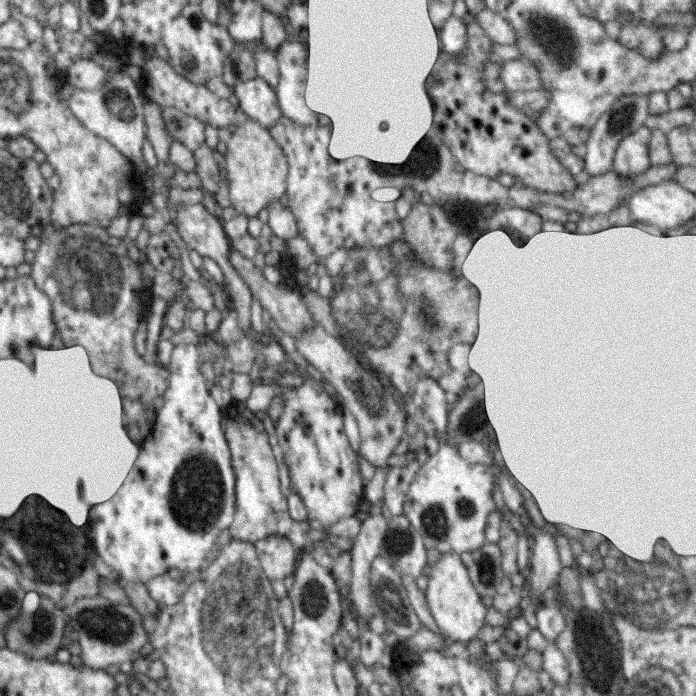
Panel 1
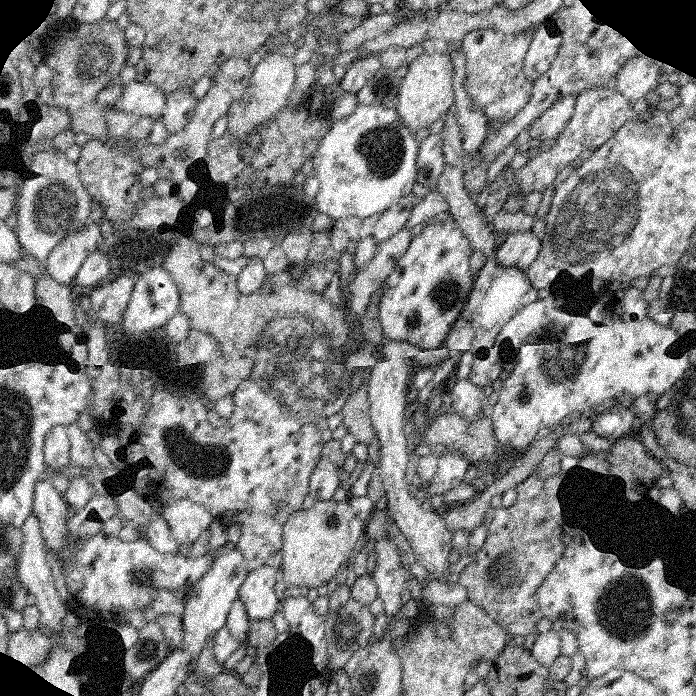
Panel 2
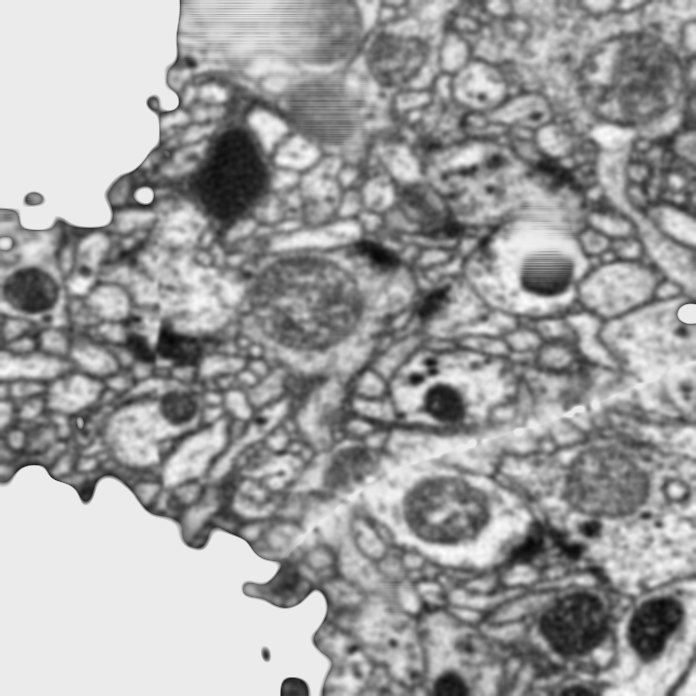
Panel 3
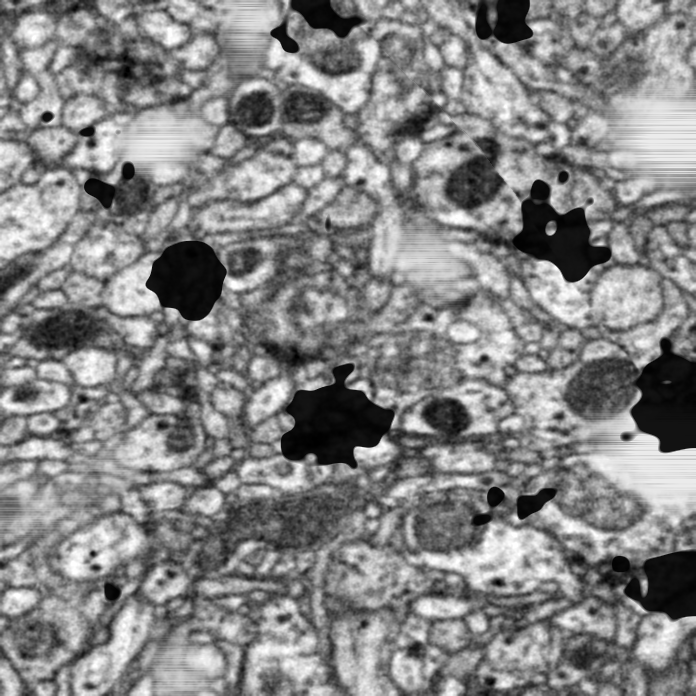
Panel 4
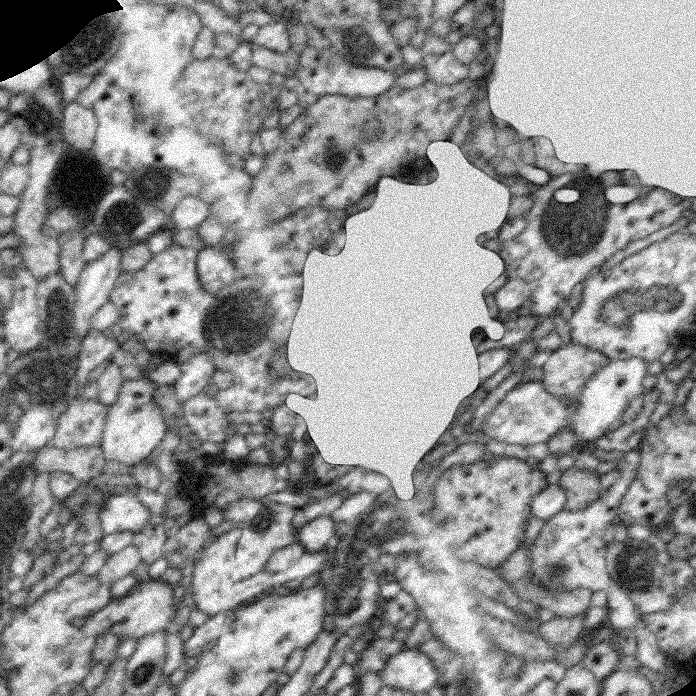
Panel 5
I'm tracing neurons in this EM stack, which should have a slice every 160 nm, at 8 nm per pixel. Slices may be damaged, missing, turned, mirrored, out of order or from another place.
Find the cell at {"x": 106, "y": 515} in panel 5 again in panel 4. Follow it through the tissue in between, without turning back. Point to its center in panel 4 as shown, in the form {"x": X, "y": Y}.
{"x": 95, "y": 367}

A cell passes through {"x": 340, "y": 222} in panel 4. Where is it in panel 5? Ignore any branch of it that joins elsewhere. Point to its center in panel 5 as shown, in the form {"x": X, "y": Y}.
{"x": 324, "y": 159}

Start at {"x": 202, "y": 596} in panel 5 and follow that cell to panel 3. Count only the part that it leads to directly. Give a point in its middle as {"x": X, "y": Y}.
{"x": 148, "y": 432}

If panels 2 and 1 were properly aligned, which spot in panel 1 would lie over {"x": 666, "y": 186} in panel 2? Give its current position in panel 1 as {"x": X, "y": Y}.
{"x": 209, "y": 691}

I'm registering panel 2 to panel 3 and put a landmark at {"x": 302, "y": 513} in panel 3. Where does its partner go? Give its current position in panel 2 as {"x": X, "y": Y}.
{"x": 487, "y": 471}

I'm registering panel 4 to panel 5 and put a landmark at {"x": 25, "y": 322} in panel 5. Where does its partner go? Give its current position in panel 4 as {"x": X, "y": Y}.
{"x": 114, "y": 138}

